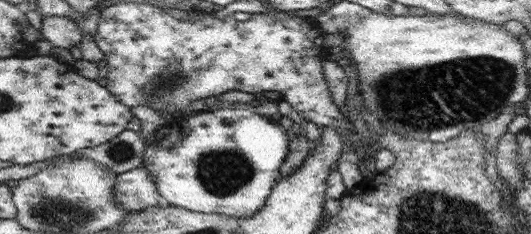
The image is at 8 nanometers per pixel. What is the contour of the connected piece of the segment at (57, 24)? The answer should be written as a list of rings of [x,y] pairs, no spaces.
[[[42,16],[41,33],[54,47],[66,50],[78,46],[82,34],[74,20],[64,16]]]

